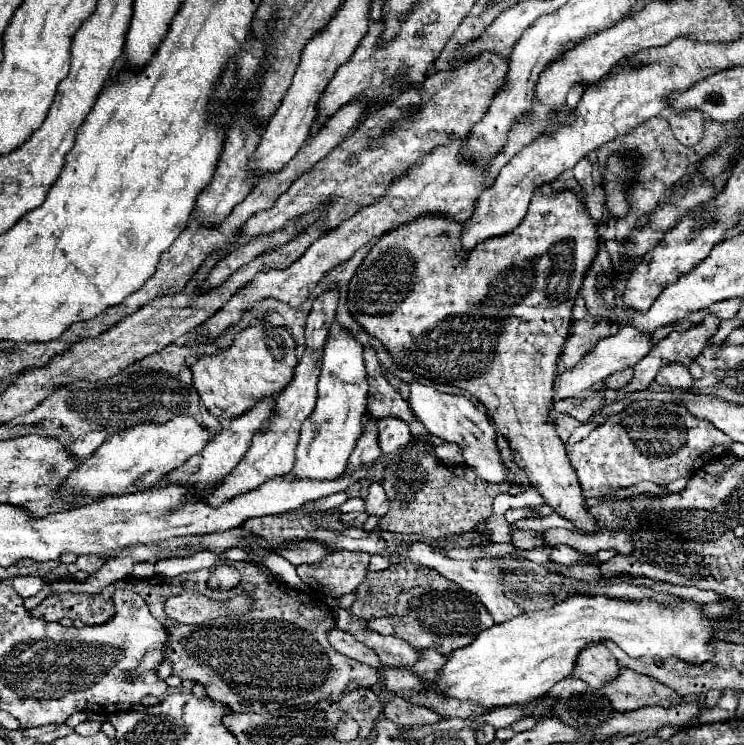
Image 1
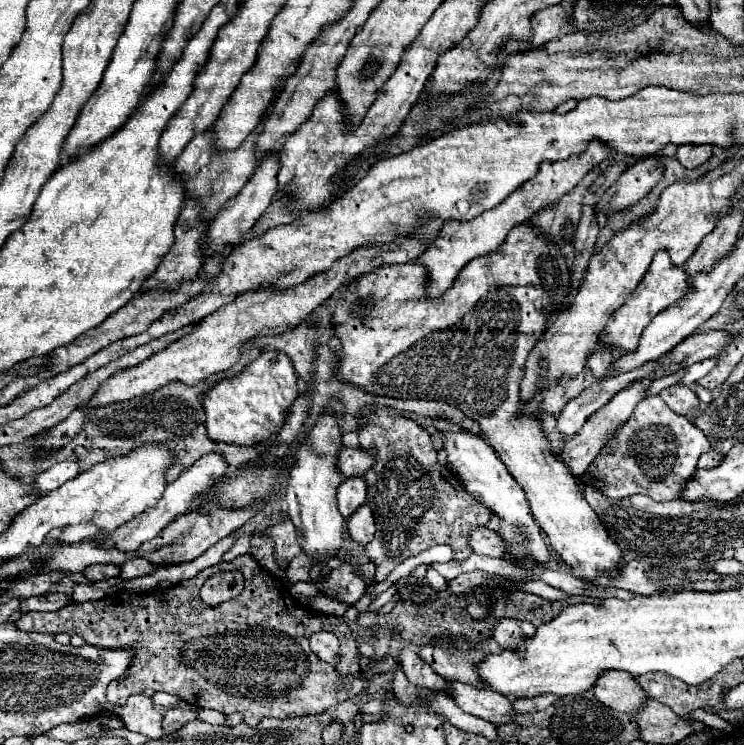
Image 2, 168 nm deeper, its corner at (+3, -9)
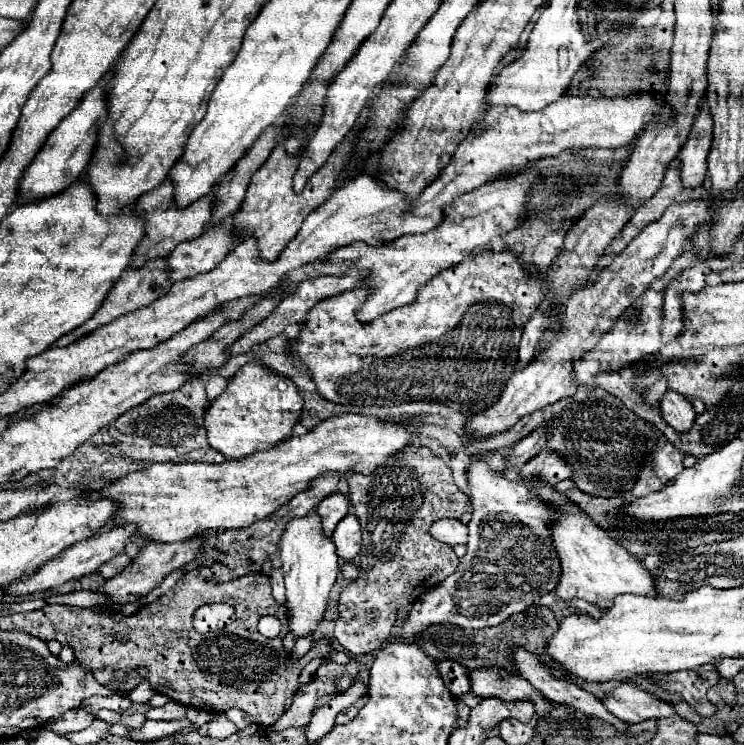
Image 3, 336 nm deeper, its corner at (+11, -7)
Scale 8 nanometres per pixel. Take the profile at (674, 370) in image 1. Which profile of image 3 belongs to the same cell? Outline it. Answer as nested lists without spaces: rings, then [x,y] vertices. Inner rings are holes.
[[[668,390],[662,396],[660,410],[664,414],[664,420],[672,428],[676,428],[676,432],[686,432],[696,418],[696,412],[694,412],[694,406],[690,404],[690,400],[684,400],[684,396],[680,396],[674,390]]]

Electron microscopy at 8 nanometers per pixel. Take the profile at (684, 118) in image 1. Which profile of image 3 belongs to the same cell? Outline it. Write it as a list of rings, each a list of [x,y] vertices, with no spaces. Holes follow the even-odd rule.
[[[704,108],[696,116],[696,122],[692,124],[688,140],[678,154],[680,176],[682,176],[684,186],[694,188],[694,186],[700,186],[704,182],[706,156],[708,156],[710,144],[712,144],[712,118],[710,118],[710,112]]]

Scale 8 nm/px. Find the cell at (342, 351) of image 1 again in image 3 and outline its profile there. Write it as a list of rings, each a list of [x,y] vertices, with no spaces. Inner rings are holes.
[[[308,512],[308,516],[288,520],[284,528],[284,536],[280,540],[280,556],[282,556],[282,570],[284,570],[284,584],[286,584],[286,606],[292,610],[290,630],[296,638],[312,634],[322,620],[326,610],[328,592],[336,582],[340,572],[336,546],[332,538],[324,536],[320,514]]]

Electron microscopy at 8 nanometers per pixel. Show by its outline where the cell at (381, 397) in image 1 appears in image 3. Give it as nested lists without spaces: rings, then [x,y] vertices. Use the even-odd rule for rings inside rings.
[[[404,446],[372,476],[352,472],[348,486],[354,514],[362,526],[360,576],[340,594],[340,618],[334,638],[344,650],[358,656],[384,646],[398,608],[408,604],[406,598],[412,592],[420,594],[440,584],[458,568],[460,560],[452,546],[434,540],[428,530],[438,518],[462,516],[472,512],[472,506],[468,496],[454,484],[452,470],[428,446]]]

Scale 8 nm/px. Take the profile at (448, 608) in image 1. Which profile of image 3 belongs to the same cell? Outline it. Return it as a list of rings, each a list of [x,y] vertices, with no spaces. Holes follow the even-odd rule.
[[[474,668],[468,674],[472,692],[476,696],[488,698],[496,696],[500,700],[532,700],[536,706],[536,716],[548,712],[548,700],[528,684],[520,674],[508,672],[506,668]]]

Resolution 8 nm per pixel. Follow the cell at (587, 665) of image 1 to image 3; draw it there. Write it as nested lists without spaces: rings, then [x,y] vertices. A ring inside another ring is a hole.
[[[632,682],[616,684],[610,692],[606,692],[600,698],[600,702],[616,718],[620,718],[622,722],[628,722],[628,724],[676,714],[672,704],[664,704],[664,700],[656,700],[654,696],[648,696],[648,692],[636,688],[636,684],[632,684]]]

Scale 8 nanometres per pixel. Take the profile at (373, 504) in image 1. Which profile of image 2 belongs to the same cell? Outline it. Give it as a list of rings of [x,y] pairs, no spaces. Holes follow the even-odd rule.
[[[364,504],[364,506],[360,506],[360,510],[356,510],[350,516],[350,520],[348,520],[348,534],[350,534],[350,538],[354,542],[366,546],[368,542],[372,542],[374,532],[376,532],[376,526],[374,526],[372,510]]]

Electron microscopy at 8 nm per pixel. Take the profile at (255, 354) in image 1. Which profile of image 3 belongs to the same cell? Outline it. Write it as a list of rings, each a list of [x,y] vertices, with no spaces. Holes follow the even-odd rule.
[[[262,362],[244,364],[230,380],[226,390],[210,402],[204,414],[208,444],[228,458],[244,458],[258,450],[268,450],[292,436],[292,426],[302,412],[302,396],[290,378],[272,372]]]

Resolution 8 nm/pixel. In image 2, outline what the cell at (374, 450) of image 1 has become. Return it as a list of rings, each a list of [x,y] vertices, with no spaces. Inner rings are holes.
[[[348,478],[336,490],[338,510],[344,518],[354,514],[366,502],[366,486],[364,478]]]

